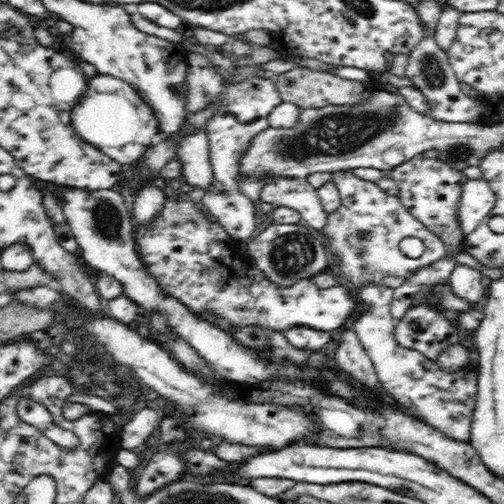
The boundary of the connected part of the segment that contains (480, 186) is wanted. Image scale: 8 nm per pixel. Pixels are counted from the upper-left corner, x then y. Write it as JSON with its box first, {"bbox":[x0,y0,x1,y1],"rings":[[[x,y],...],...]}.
{"bbox":[457,179,496,238],"rings":[[[466,179],[457,204],[457,221],[464,238],[478,228],[478,224],[494,208],[495,202],[496,195],[486,179]]]}

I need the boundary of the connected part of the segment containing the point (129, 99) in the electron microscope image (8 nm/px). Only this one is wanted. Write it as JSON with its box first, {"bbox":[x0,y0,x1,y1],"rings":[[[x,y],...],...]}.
{"bbox":[71,73,159,165],"rings":[[[97,73],[88,77],[88,88],[80,102],[72,108],[71,119],[74,130],[84,142],[88,141],[121,165],[136,163],[159,132],[158,119],[152,107],[138,91],[126,81],[108,74]]]}

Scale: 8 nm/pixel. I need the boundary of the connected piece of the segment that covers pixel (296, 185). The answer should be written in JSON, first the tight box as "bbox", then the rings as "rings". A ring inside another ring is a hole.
{"bbox":[261,178,328,238],"rings":[[[276,178],[262,182],[261,202],[268,202],[276,207],[288,207],[298,211],[305,224],[315,229],[324,238],[324,226],[328,213],[320,203],[317,190],[307,178]]]}

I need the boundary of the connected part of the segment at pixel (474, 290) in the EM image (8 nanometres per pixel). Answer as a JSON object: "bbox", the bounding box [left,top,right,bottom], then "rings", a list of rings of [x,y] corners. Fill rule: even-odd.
{"bbox":[447,265,486,312],"rings":[[[456,265],[447,282],[455,296],[465,300],[471,308],[474,308],[474,312],[476,304],[484,300],[486,294],[486,288],[482,285],[482,276],[481,272],[469,266]]]}

